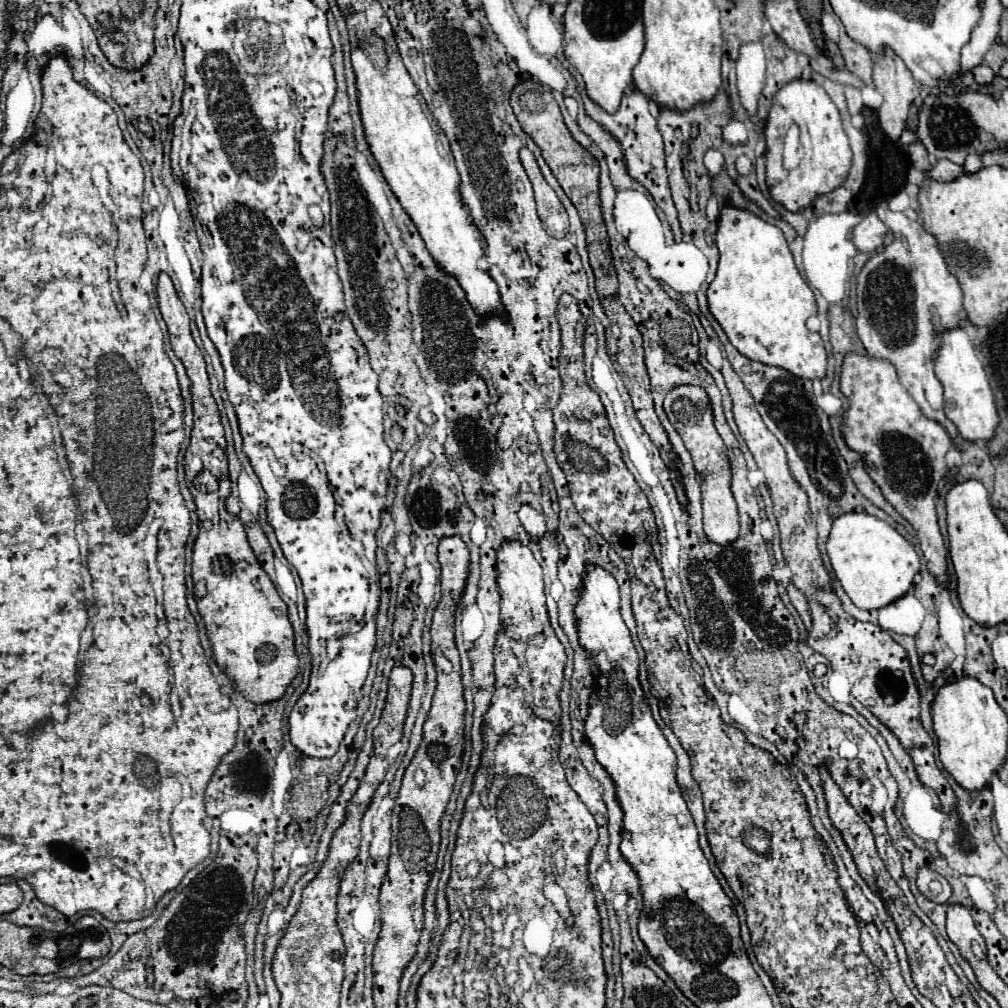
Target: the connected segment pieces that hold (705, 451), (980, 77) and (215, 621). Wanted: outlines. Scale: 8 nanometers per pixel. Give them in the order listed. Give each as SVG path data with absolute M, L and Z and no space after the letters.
M680 385L674 387L666 399L664 399L664 411L682 437L686 449L690 451L694 459L694 467L702 479L702 507L704 507L704 533L712 543L728 545L738 537L738 511L736 501L730 491L730 463L728 463L728 451L714 427L712 409L708 395L702 387L690 387Z
M978 65L978 67L974 67L972 69L972 75L974 75L974 79L976 79L976 83L978 85L990 85L992 81L994 81L994 71L988 67L988 65Z
M190 483L198 507L200 533L194 541L194 571L206 573L206 595L198 599L198 611L206 623L218 667L236 683L252 703L280 699L298 673L294 633L288 621L286 603L280 599L270 577L256 561L246 531L238 519L226 523L220 515L220 495L202 493Z

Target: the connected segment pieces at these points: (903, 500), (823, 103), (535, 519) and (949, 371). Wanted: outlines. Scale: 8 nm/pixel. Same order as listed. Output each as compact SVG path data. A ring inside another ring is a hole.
M846 353L844 363L842 363L842 371L840 371L840 391L848 399L848 409L844 411L842 425L840 425L840 433L846 441L846 445L852 451L862 453L864 467L866 467L868 475L872 477L872 481L880 487L886 501L914 527L930 573L940 583L946 585L948 583L946 547L944 547L944 541L942 541L942 535L940 535L940 529L938 529L934 499L936 499L936 493L938 493L938 485L942 483L942 479L948 473L946 453L952 449L950 433L946 431L946 427L928 419L920 411L920 407L910 397L910 393L898 383L896 369L890 361L876 359L876 357L870 357L870 355L860 355L860 353Z
M790 81L784 85L772 99L766 127L766 185L772 199L784 205L790 213L800 213L806 207L812 207L820 195L826 195L846 183L846 177L852 167L852 151L848 137L842 129L840 113L828 93L814 81ZM800 125L800 143L804 147L804 157L798 167L786 171L782 167L782 145L788 127Z
M520 507L520 513L518 513L524 529L530 533L532 539L540 539L546 531L546 523L544 523L544 515L532 507Z
M964 329L946 331L940 337L940 341L942 341L942 347L940 347L938 359L936 359L936 375L944 385L944 413L956 425L958 433L966 441L970 441L970 443L974 443L978 439L990 441L996 433L1000 417L996 411L994 393L990 389L986 371L984 371L980 359L976 357L974 345L970 343Z

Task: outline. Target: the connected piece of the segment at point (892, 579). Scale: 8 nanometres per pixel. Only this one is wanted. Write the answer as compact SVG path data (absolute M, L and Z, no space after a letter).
M846 513L834 519L826 549L838 581L860 609L880 609L902 597L920 571L920 557L914 547L894 527L866 513Z

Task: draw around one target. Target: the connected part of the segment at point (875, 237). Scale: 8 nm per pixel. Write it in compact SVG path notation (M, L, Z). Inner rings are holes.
M872 211L872 213L868 213L864 219L862 219L862 223L858 223L856 227L854 227L854 245L856 245L856 249L858 251L868 251L868 253L872 253L872 251L876 251L876 249L880 249L882 245L884 245L884 239L886 239L886 233L888 233L888 227L880 221L880 217Z

